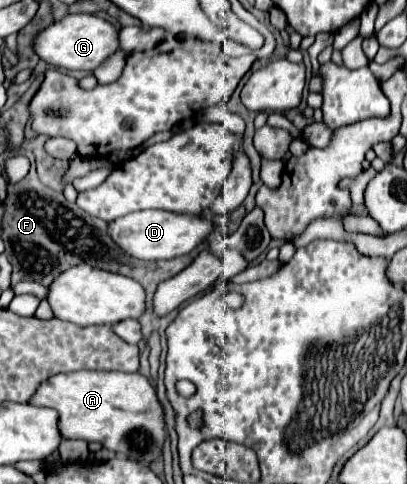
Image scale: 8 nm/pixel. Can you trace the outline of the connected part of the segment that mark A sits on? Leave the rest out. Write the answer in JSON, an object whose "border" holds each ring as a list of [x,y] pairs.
{"border":[[[78,370],[56,374],[40,384],[30,404],[58,410],[64,438],[98,442],[116,452],[120,458],[130,458],[148,466],[162,458],[162,448],[168,438],[164,406],[160,404],[150,380],[140,372],[126,374]]]}

